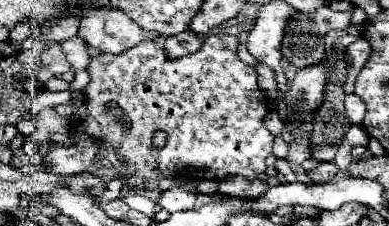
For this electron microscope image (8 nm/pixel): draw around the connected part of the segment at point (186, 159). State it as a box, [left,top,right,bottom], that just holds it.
[44,32,274,184]

